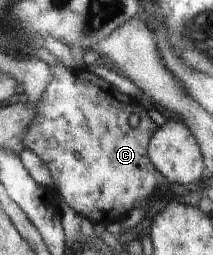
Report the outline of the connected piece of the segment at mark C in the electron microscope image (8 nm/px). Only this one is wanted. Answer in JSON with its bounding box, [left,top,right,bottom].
[23,65,169,225]

